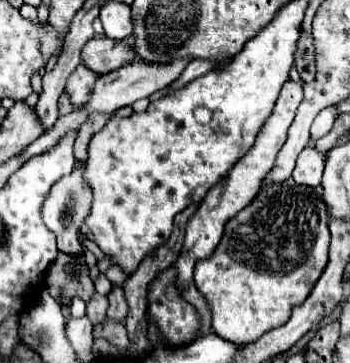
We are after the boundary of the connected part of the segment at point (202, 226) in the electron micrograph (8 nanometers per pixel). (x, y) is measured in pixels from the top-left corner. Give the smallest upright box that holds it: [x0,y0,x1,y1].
[173,79,303,337]

